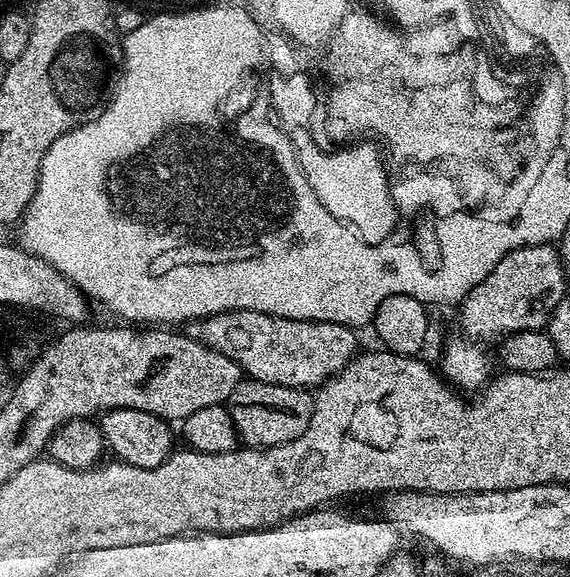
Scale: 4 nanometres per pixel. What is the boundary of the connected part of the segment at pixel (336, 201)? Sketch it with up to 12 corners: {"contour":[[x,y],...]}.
{"contour":[[302,132],[300,174],[370,245],[397,233],[370,148],[324,156]]}

